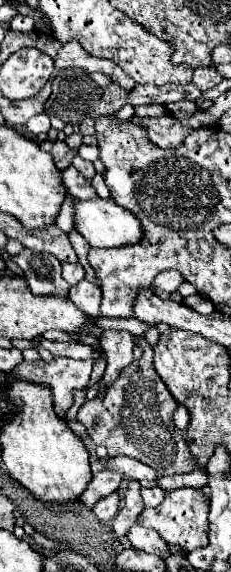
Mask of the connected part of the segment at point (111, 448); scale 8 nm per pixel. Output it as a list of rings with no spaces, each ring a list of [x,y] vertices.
[[[145,343],[143,357],[135,359],[121,371],[119,379],[107,387],[103,401],[95,397],[93,401],[83,403],[77,419],[87,427],[87,433],[95,441],[95,445],[105,443],[109,457],[133,457],[149,465],[161,479],[165,475],[181,475],[197,469],[197,463],[193,461],[193,455],[189,453],[189,445],[185,441],[185,431],[173,425],[173,411],[177,407],[179,403],[153,369],[153,347]]]

